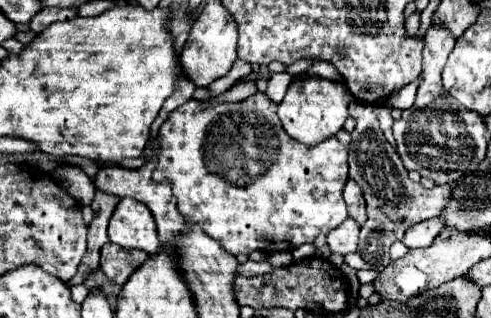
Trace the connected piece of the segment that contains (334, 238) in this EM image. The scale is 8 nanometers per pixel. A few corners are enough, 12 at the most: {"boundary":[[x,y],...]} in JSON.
{"boundary":[[347,219],[329,233],[329,249],[339,255],[357,249],[359,225]]}

